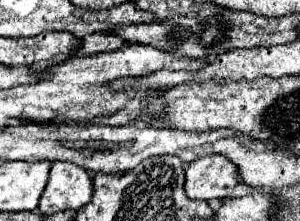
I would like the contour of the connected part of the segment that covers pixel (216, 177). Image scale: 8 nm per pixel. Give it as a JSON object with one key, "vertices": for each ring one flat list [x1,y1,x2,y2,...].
{"vertices":[[223,155,201,157,185,169,185,193,189,199,225,199,237,183,237,167]]}

